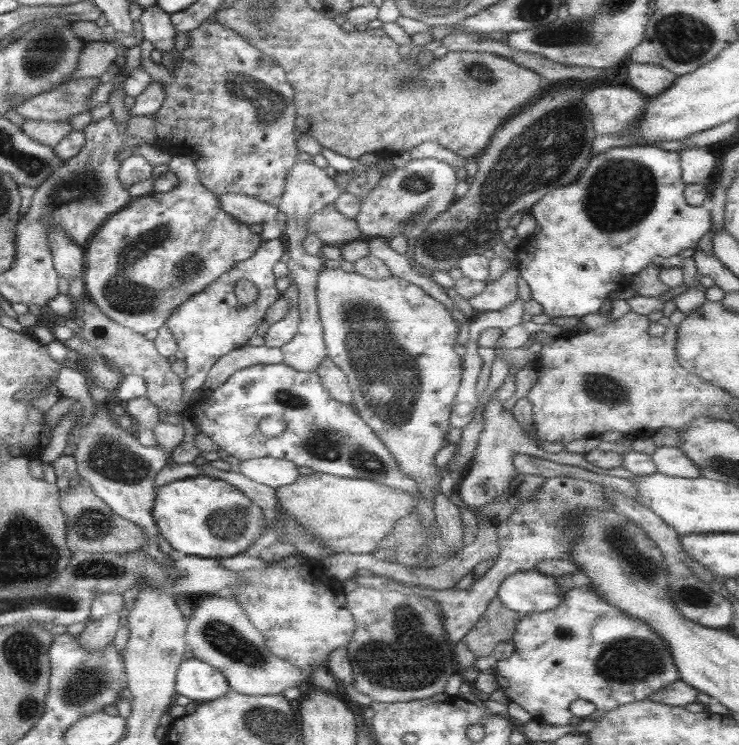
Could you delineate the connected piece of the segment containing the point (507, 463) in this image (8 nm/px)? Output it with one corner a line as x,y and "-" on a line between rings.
496,392
486,402
482,410
483,428
478,432
478,441
475,447
473,459
468,464
466,471
457,484
457,494
463,504
474,508
475,512
481,506
489,504
497,496
504,494
509,484
519,472
513,467
512,461
515,455
528,455
534,458
544,459
559,465
573,466
595,472
595,474
609,474
609,476
619,476
625,480
634,481
636,476
627,472
624,468
617,467
609,470
603,470
592,466
584,460
582,454
573,454
565,451
549,454
540,449
535,441
529,440
520,429
518,422
515,422
514,416
510,411
501,409
501,402
496,400

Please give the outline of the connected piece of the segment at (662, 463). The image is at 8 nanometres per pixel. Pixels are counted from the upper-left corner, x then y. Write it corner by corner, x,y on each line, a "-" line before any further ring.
657,447
651,454
655,471
663,476
697,478
699,469
677,447

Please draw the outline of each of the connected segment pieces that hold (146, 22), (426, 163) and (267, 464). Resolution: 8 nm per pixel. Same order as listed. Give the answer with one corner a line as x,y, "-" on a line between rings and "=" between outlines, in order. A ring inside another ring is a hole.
153,5
141,12
138,19
141,24
141,33
138,36
153,45
153,49
160,53
169,54
173,51
173,40
176,32
169,24
169,14
162,12
=
434,158
411,159
405,167
391,168
383,173
374,187
359,196
360,207
354,221
360,234
368,238
389,240
394,236
416,238
437,215
440,215
454,200
453,188
458,179
455,167
=
267,457
241,461
237,473
273,490
293,483
300,476
297,467
289,463
289,460

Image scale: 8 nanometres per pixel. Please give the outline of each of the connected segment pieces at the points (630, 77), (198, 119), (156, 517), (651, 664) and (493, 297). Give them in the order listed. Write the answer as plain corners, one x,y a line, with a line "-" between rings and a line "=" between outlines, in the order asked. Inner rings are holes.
627,64
627,82
644,97
661,94
676,76
657,65
=
211,16
203,23
199,24
197,28
187,33
189,36
189,45
180,52
181,60
175,65
173,74
167,72
167,68
161,65
155,65
151,70
153,74
149,74
150,80
157,81
164,88
164,99
161,107
153,112
150,116
153,120
155,143
160,147
167,148
172,154
177,156
188,156
196,164
196,175
203,187
212,194
235,193
247,196
252,196
268,202
271,198
281,196
284,187
284,180
288,168
297,161
296,136
295,132
295,105
293,104
293,95
291,85
285,78
285,73
280,66
275,65
271,59
265,54
257,51
249,42
245,41
243,37
238,36
235,31
226,28
224,25
217,22
210,22
=
201,475
157,486
150,511
158,534
173,550
199,558
220,560
249,552
265,527
264,514
247,496
221,480
=
589,584
567,590
561,604
553,610
521,616
511,640
513,653
507,659
496,661
494,668
498,688
510,702
521,706
533,719
551,726
598,719
615,707
647,699
653,692
679,679
666,644
642,620
624,615
617,608
605,604
605,600
593,594
-
577,698
595,706
587,717
576,717
569,712
569,704
=
514,266
507,269
499,278
486,284
483,290
467,301
474,313
488,310
501,310
517,298
515,279
518,274

